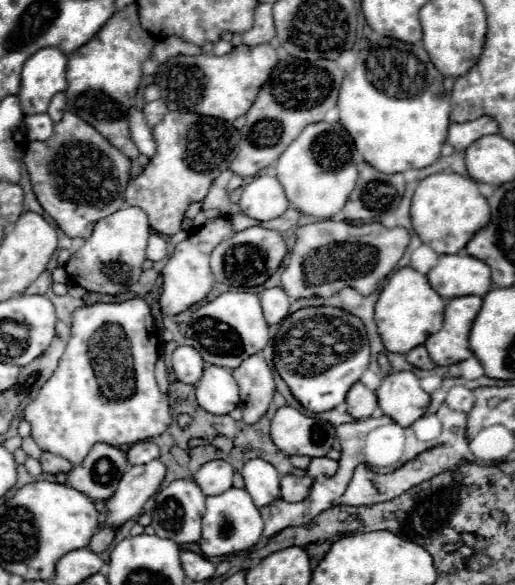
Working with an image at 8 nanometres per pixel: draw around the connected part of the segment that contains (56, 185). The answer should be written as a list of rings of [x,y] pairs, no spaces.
[[[66,111],[48,141],[32,141],[24,155],[32,191],[42,209],[68,237],[90,237],[94,223],[124,207],[130,159],[108,143],[92,125]]]

